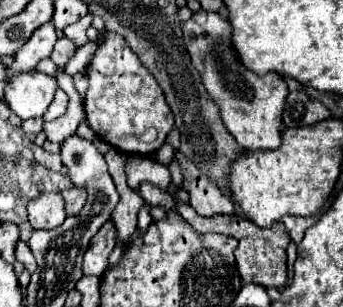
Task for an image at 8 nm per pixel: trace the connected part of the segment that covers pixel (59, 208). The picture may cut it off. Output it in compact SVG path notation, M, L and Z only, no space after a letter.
M42 193L28 203L28 219L34 229L52 229L64 223L64 199L60 193Z

